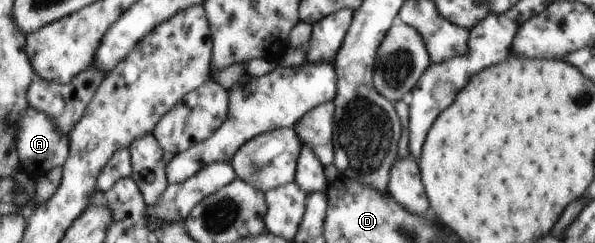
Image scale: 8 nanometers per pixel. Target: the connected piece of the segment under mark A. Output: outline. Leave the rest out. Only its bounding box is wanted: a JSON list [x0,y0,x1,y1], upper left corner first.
[16,107,71,176]

